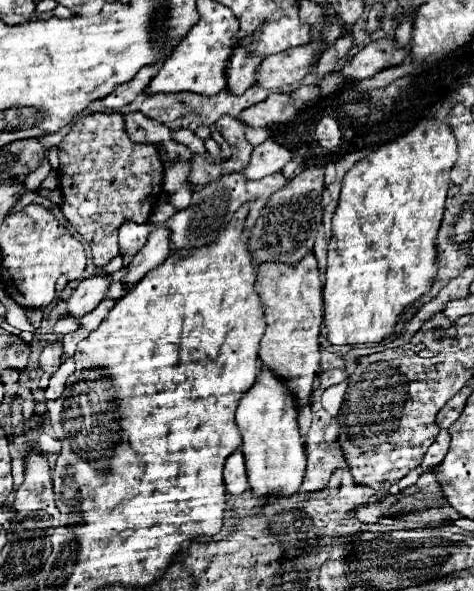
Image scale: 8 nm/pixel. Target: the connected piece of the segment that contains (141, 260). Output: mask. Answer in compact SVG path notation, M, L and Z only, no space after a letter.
M154 227L154 231L148 237L148 243L140 249L140 253L134 255L134 259L128 267L128 273L122 277L122 283L126 285L126 289L134 287L148 271L152 271L160 263L164 263L164 259L170 255L168 237L170 237L168 229Z

